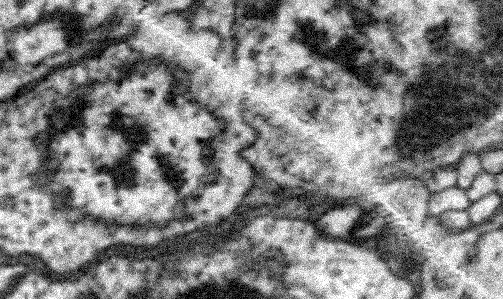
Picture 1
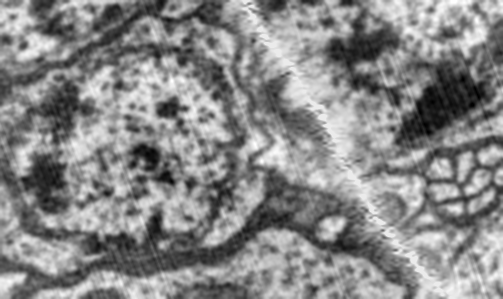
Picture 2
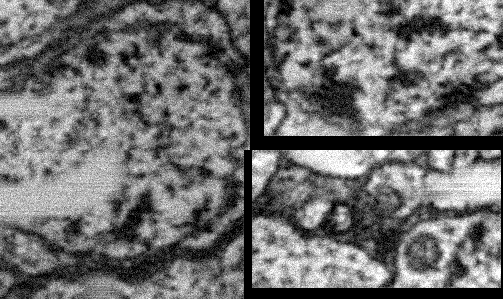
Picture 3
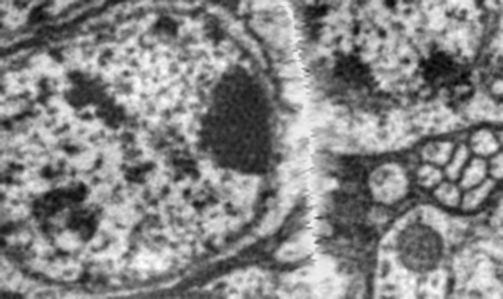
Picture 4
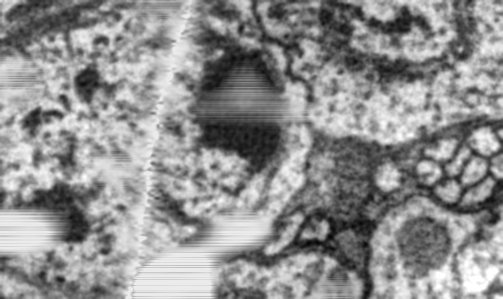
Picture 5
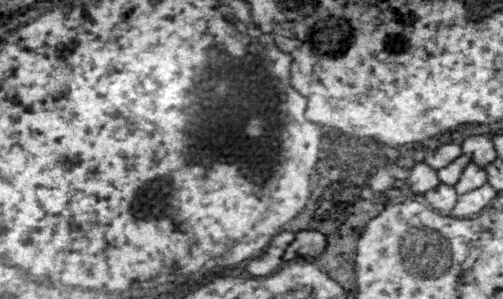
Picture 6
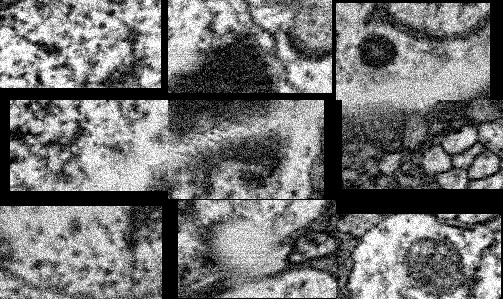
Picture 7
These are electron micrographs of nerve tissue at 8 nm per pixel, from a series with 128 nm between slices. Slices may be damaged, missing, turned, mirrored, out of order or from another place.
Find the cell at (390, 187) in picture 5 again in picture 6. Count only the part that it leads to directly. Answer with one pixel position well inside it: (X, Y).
(382, 181)

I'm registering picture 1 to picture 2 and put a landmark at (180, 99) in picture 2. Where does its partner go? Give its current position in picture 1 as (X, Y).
(181, 94)

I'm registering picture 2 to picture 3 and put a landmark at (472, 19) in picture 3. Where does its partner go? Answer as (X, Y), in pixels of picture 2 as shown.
(455, 25)

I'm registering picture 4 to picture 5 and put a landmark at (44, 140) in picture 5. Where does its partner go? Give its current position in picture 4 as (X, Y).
(48, 139)

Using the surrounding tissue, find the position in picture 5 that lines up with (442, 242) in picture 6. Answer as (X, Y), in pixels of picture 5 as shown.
(444, 232)

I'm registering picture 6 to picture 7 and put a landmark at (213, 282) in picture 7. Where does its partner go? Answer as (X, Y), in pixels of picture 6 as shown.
(195, 285)

